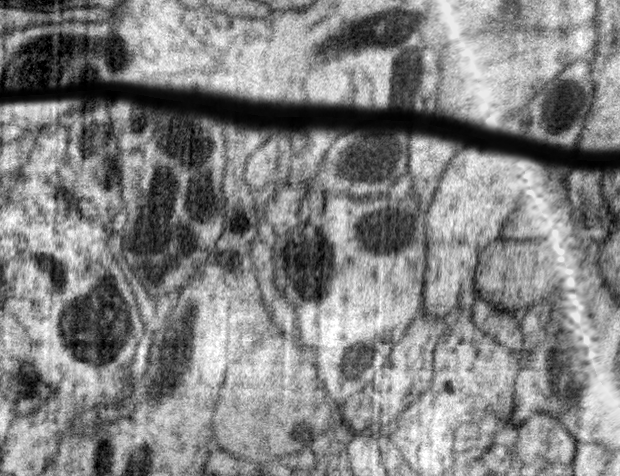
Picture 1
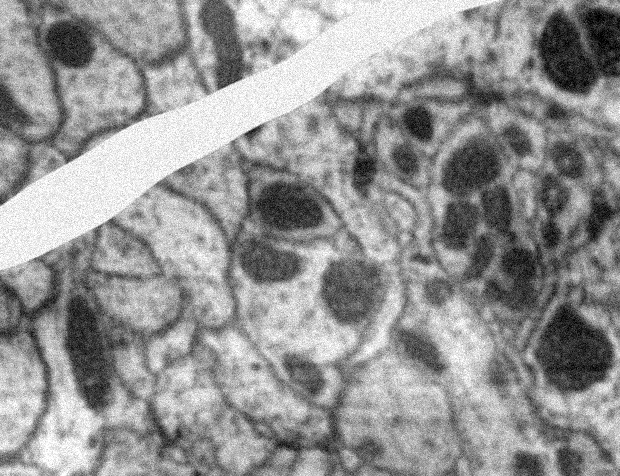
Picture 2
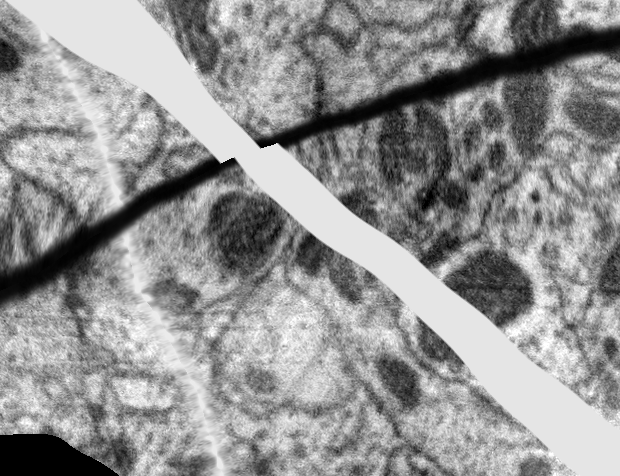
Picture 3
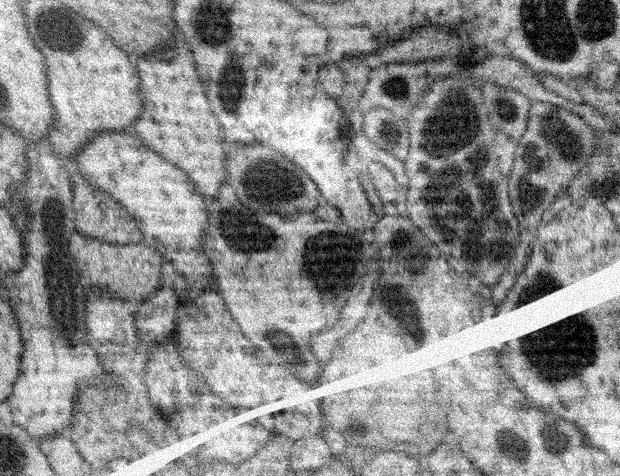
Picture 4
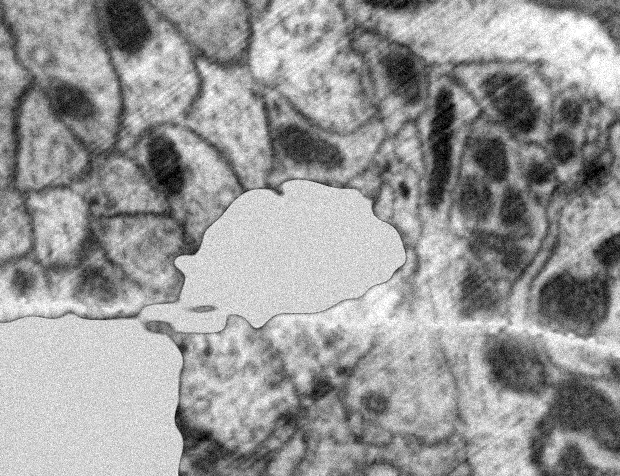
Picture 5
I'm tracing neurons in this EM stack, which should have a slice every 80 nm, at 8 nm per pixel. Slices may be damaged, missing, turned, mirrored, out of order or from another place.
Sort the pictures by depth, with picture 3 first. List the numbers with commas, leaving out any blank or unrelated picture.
3, 4, 2, 1, 5

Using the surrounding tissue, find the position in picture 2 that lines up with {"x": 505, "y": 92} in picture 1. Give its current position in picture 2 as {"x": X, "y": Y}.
{"x": 130, "y": 29}

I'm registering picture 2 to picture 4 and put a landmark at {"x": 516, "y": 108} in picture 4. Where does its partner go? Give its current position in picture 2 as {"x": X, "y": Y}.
{"x": 533, "y": 142}

